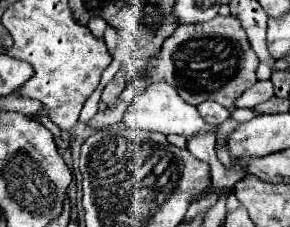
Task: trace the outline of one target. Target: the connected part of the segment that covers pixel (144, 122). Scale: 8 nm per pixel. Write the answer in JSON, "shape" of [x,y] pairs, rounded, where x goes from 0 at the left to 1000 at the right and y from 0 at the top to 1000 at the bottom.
{"shape":[[[521,366],[486,419],[472,419],[452,463],[438,471],[417,542],[438,568],[486,568],[486,577],[528,577],[528,586],[617,586],[638,604],[659,604],[686,577],[741,577],[728,551],[707,551],[693,515],[679,515],[679,480],[638,445],[624,445],[610,392],[583,366]]]}

